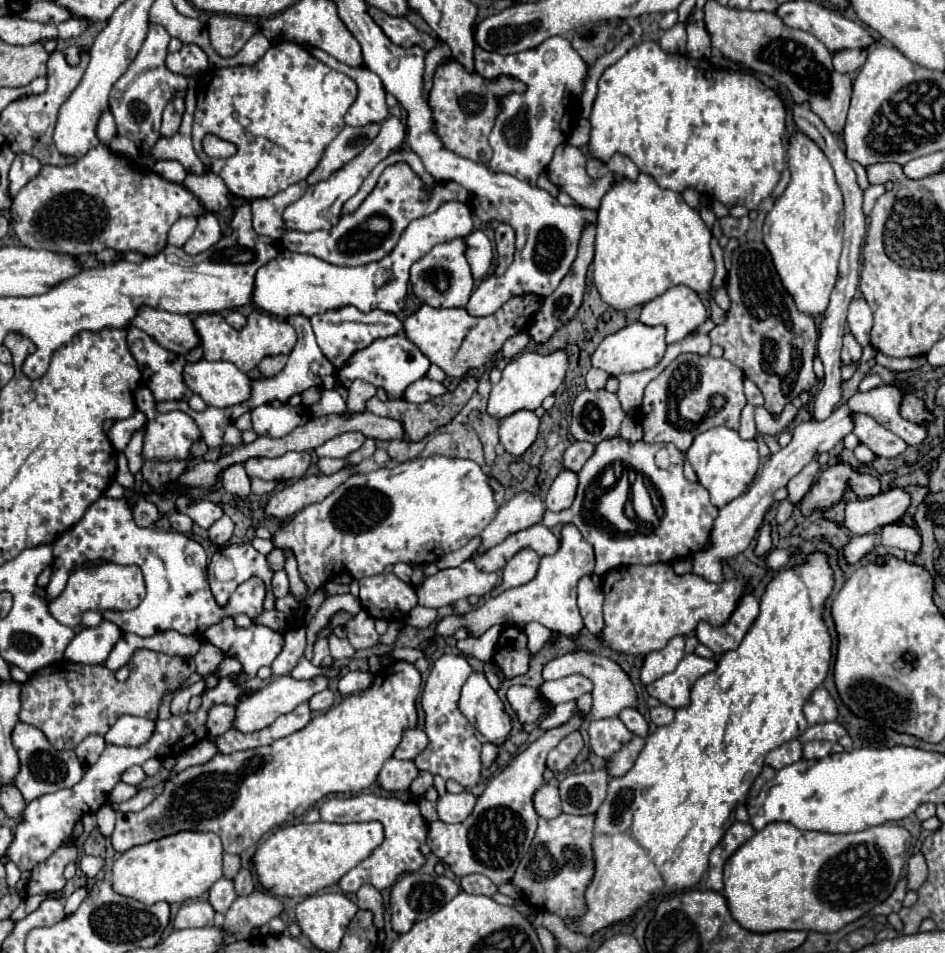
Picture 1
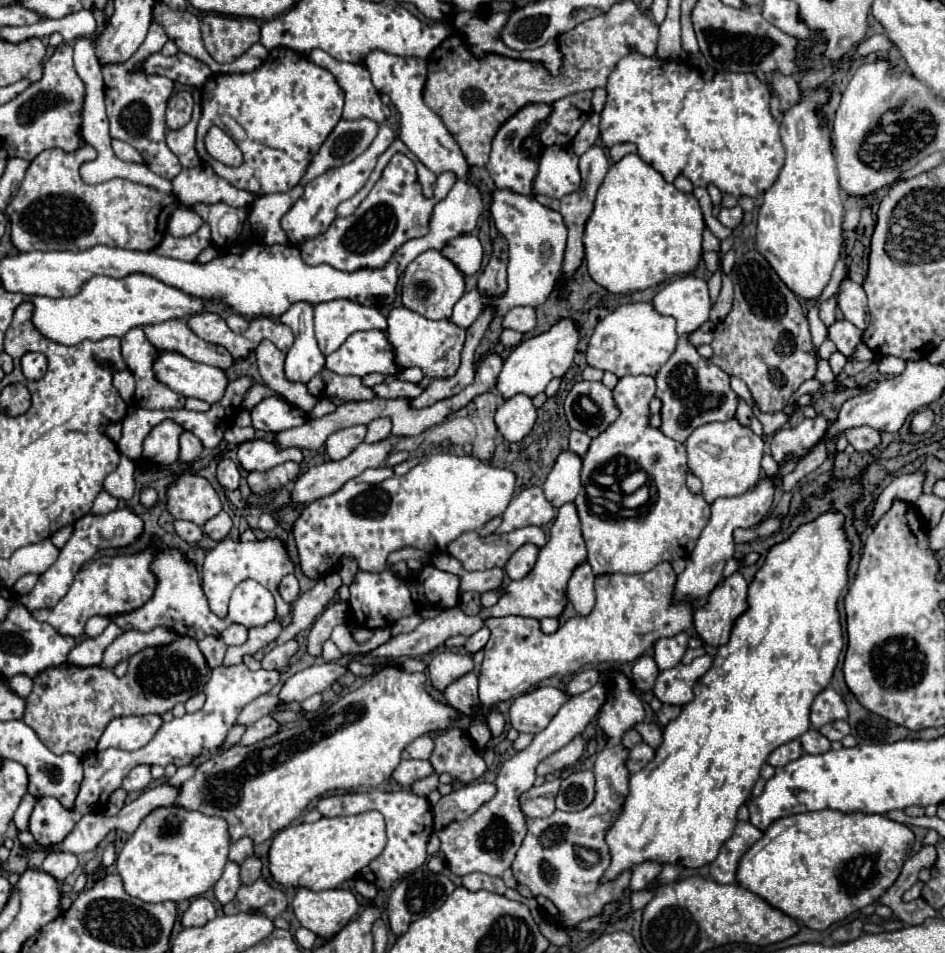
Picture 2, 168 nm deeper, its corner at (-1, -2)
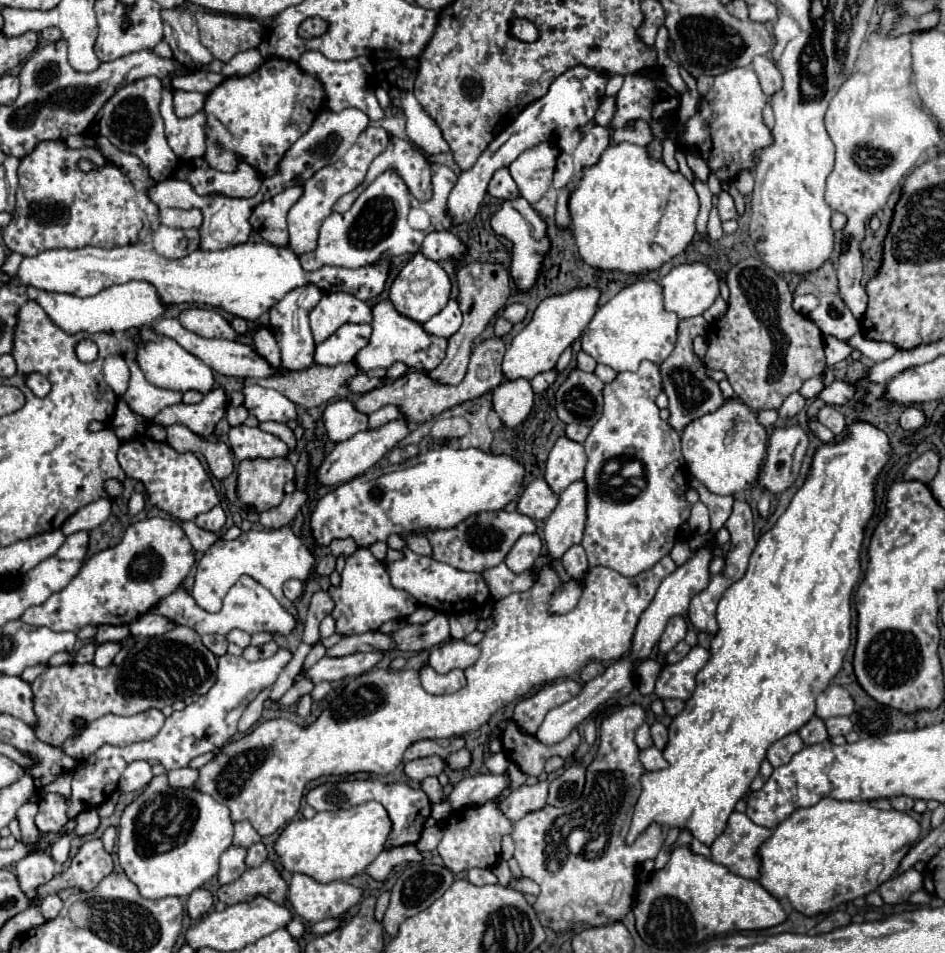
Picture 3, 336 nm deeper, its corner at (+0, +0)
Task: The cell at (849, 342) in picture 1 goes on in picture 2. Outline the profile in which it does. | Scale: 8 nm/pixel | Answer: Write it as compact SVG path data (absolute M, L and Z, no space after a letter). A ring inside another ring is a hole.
M836 320L828 328L828 338L836 344L836 348L848 358L854 348L862 342L862 330L858 330L852 322L848 320Z

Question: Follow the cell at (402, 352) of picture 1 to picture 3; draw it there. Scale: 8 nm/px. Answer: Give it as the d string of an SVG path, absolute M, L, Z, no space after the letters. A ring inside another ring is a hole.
M343 324L331 338L317 344L315 364L337 366L341 362L353 362L357 350L369 342L371 326L369 324Z

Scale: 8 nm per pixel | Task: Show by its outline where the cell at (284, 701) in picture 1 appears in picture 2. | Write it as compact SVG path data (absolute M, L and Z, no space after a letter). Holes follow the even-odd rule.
M324 662L320 666L310 666L306 670L296 672L280 690L280 700L282 702L302 702L312 694L324 692L326 688L332 686L332 682L340 680L346 674L346 666L340 666L336 662Z

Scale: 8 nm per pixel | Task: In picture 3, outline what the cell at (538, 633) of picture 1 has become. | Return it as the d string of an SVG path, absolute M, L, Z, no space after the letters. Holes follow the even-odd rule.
M569 580L569 584L565 584L563 590L557 590L555 596L549 602L549 612L551 614L567 614L569 610L573 610L577 606L577 600L581 596L581 588L583 584Z

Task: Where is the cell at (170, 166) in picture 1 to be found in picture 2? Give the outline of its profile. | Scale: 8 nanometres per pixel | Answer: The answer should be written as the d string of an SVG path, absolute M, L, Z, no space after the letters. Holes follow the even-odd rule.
M152 22L142 46L126 62L102 64L102 74L104 74L106 114L110 120L110 136L134 146L142 154L144 164L152 172L156 172L158 176L162 176L166 180L174 180L174 176L178 176L182 166L180 166L176 154L166 146L166 120L164 120L166 102L172 94L174 82L168 80L166 76L146 76L142 70L138 70L140 62L146 56L160 52L166 42L168 42L168 36L166 36L164 28L156 22Z

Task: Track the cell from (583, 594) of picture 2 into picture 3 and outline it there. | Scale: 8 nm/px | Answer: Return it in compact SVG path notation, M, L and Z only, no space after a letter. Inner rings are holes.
M571 546L563 554L561 562L563 562L563 568L565 568L565 572L569 574L571 580L575 580L575 582L583 582L585 580L587 570L589 570L589 562L585 558L583 546Z

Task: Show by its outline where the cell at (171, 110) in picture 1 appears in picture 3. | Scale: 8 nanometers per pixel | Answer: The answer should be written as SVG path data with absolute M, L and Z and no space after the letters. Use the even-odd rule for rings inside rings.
M175 90L173 92L173 102L175 102L175 114L179 118L187 118L187 116L193 116L195 112L199 112L203 108L205 94Z

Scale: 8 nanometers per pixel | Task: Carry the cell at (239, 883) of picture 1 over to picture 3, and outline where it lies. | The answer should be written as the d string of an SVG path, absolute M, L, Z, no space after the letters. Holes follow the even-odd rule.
M257 842L257 844L247 848L247 858L245 858L247 868L257 868L265 860L267 860L267 850L265 850L265 846L261 842Z

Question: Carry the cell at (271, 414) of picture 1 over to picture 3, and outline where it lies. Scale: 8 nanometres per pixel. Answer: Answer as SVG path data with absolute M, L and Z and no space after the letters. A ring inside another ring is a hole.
M249 384L243 388L243 394L245 394L243 406L259 422L273 420L287 424L297 420L297 406L293 406L293 402L289 402L289 398L285 398L283 394L277 394L277 390Z

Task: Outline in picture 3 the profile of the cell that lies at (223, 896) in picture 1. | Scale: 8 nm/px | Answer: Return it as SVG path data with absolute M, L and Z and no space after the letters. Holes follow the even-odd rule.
M229 846L221 856L221 870L219 870L219 884L225 886L229 882L235 882L245 870L245 854L247 850L241 846Z

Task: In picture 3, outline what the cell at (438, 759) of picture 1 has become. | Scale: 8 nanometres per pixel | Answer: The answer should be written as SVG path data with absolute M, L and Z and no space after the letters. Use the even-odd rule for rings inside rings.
M449 640L439 648L431 650L429 666L439 674L447 674L449 670L461 668L467 670L479 658L479 646L471 646L463 640Z

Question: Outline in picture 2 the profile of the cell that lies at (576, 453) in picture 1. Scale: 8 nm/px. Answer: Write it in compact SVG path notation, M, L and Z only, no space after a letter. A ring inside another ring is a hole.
M572 430L572 432L570 432L570 450L572 450L574 454L584 456L586 450L588 450L588 446L590 446L590 436L586 436L586 434L580 432L580 430Z

